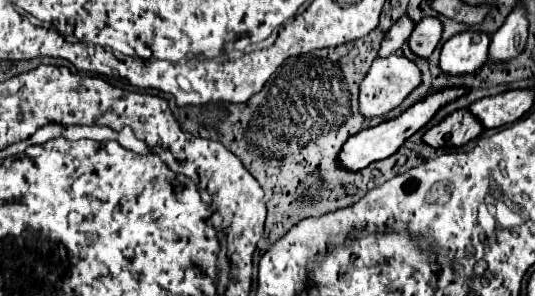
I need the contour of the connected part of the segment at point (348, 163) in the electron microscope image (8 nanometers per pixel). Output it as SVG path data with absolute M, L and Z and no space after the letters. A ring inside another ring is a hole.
M445 87L445 89L439 89L437 93L431 93L427 97L423 97L421 101L417 101L413 107L409 107L405 113L401 113L399 117L395 119L389 119L389 121L383 121L379 123L377 127L371 127L371 129L363 129L361 133L353 135L345 145L343 145L343 151L339 153L339 161L345 169L349 171L359 171L363 167L367 167L369 163L373 161L379 161L379 159L387 159L389 155L393 155L411 135L415 135L419 129L423 129L433 117L435 113L445 107L447 103L463 97L469 93L469 87Z

